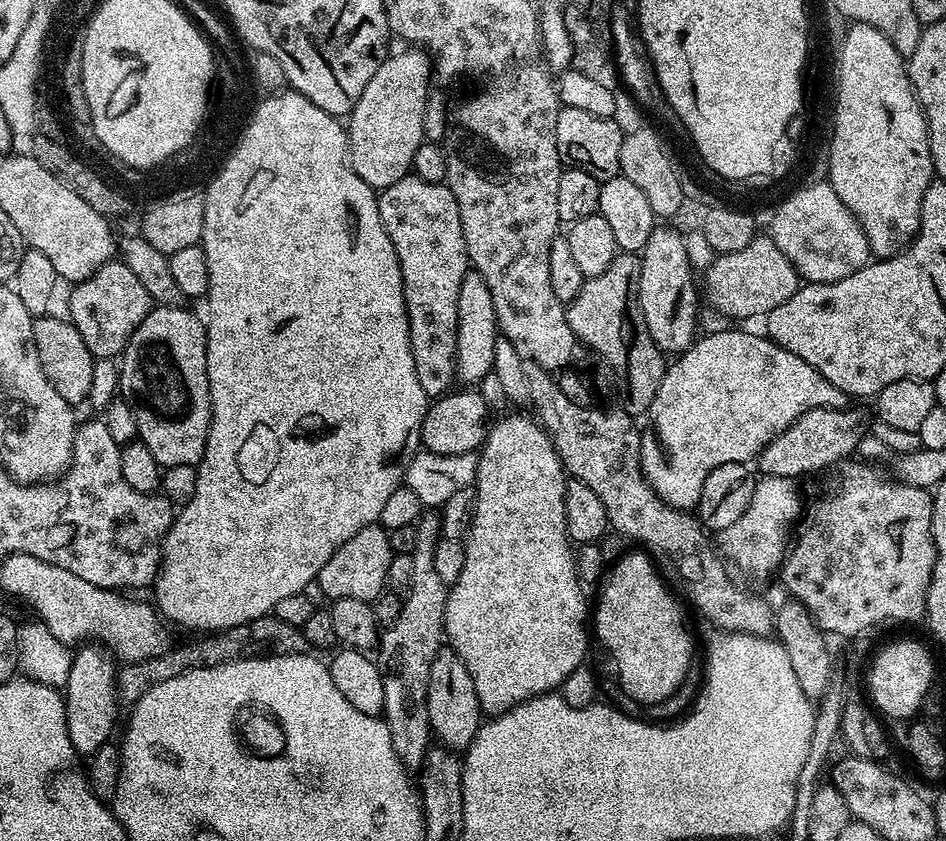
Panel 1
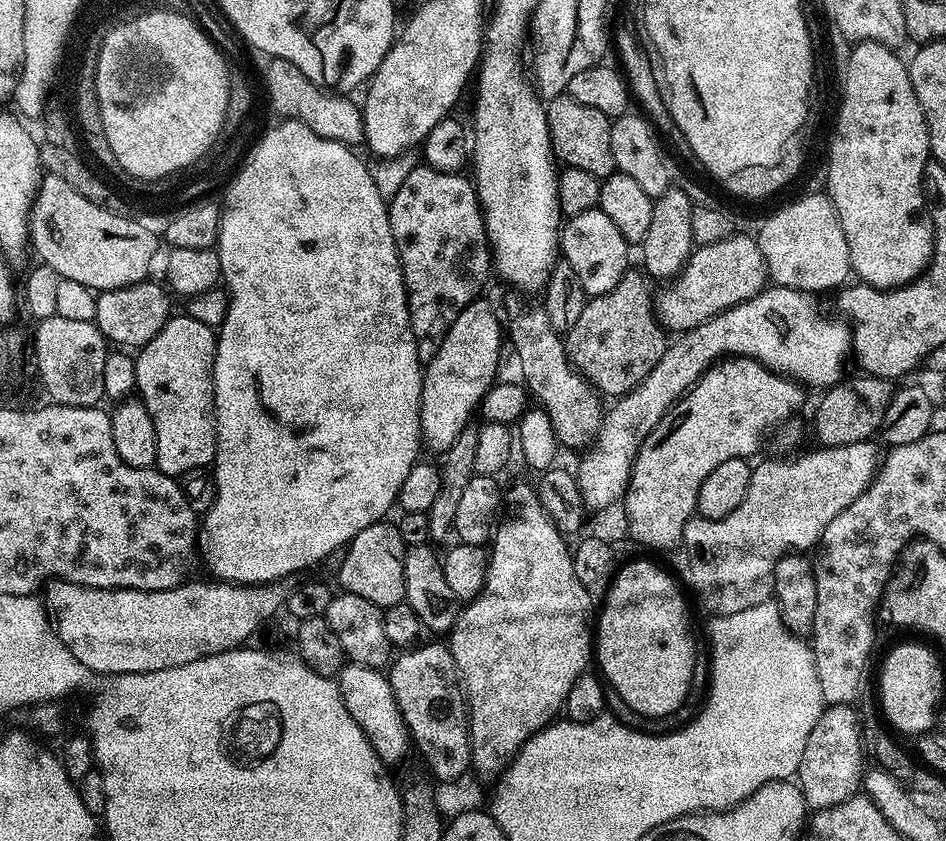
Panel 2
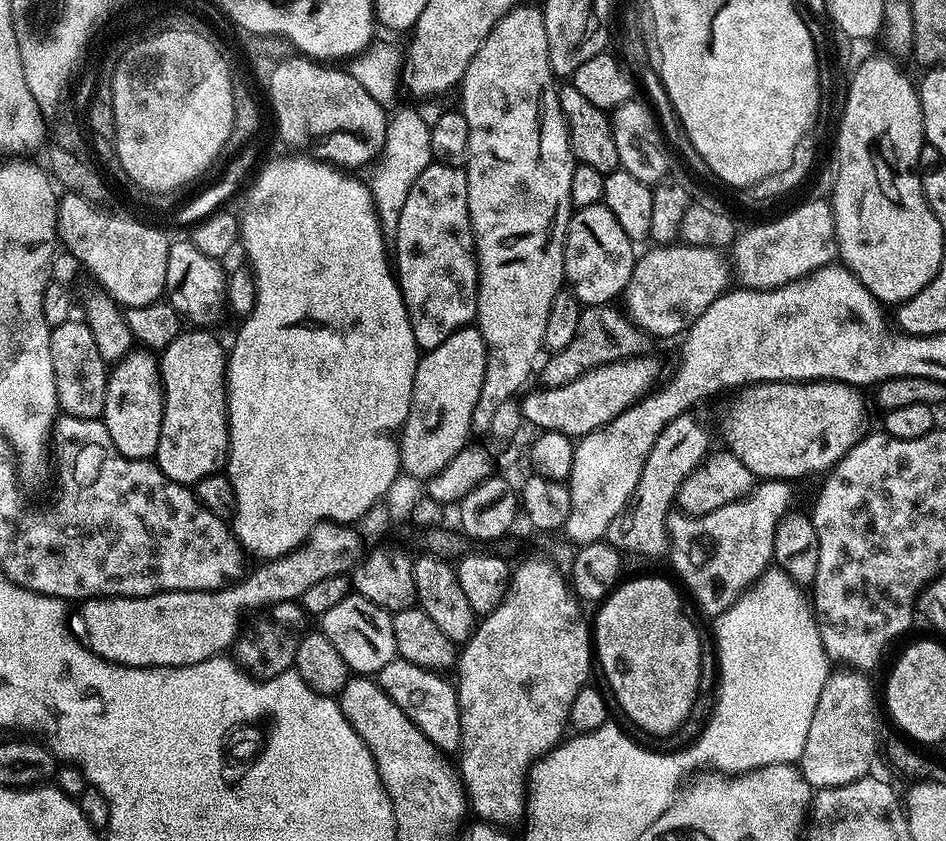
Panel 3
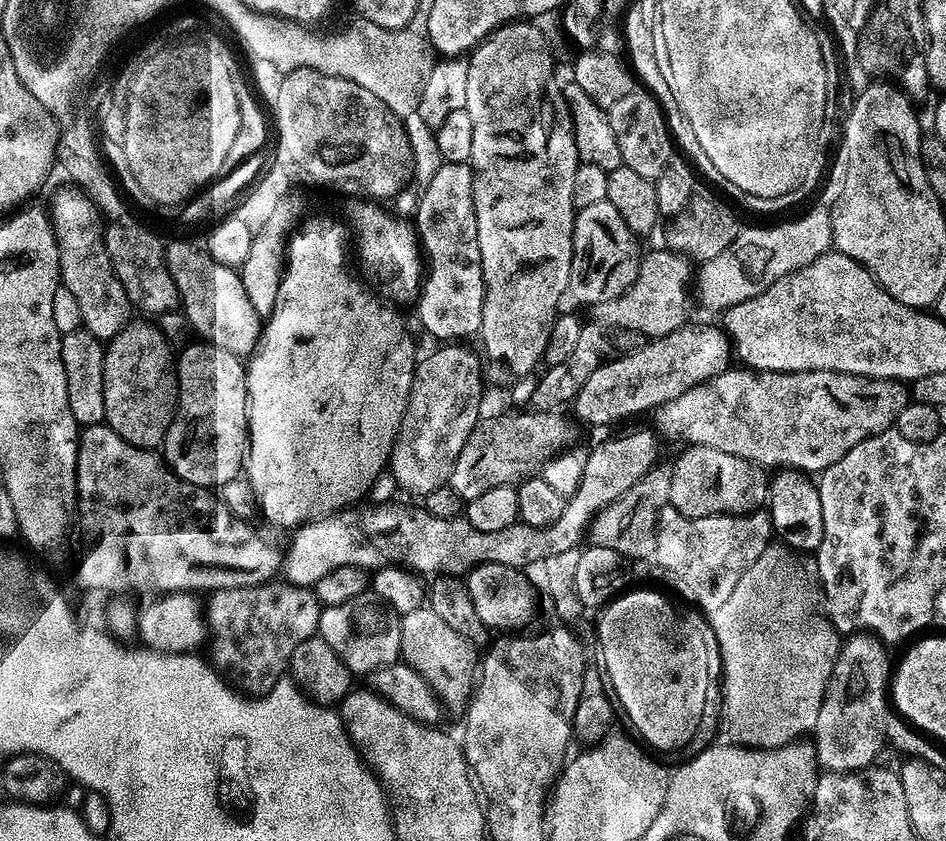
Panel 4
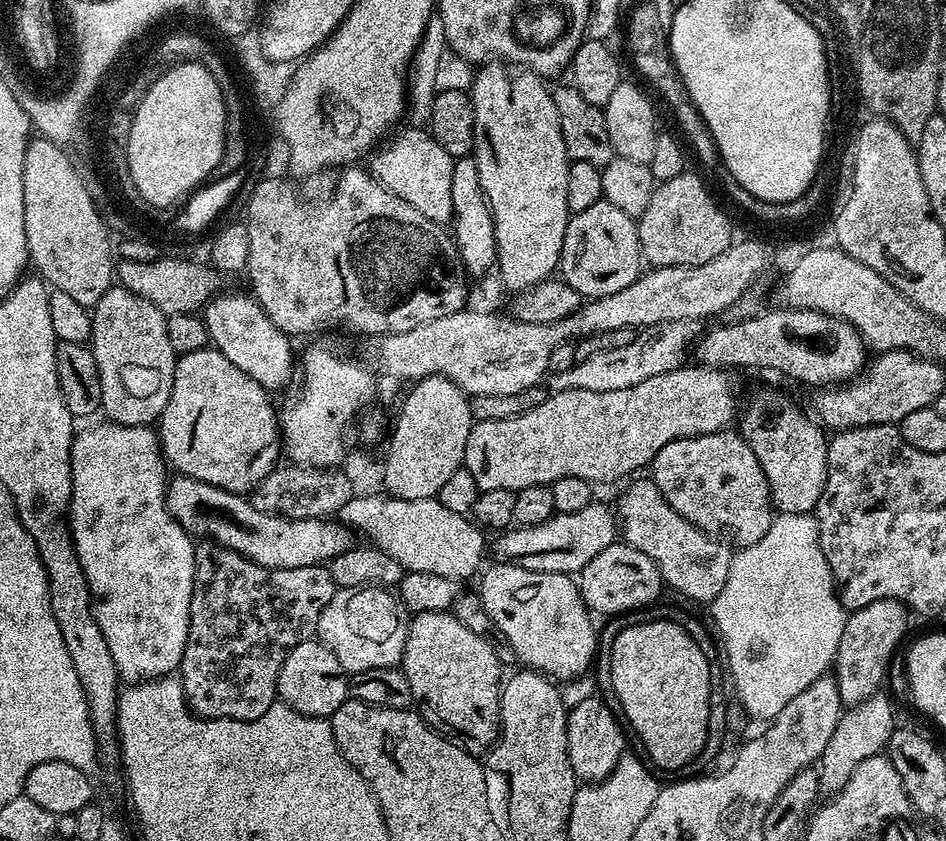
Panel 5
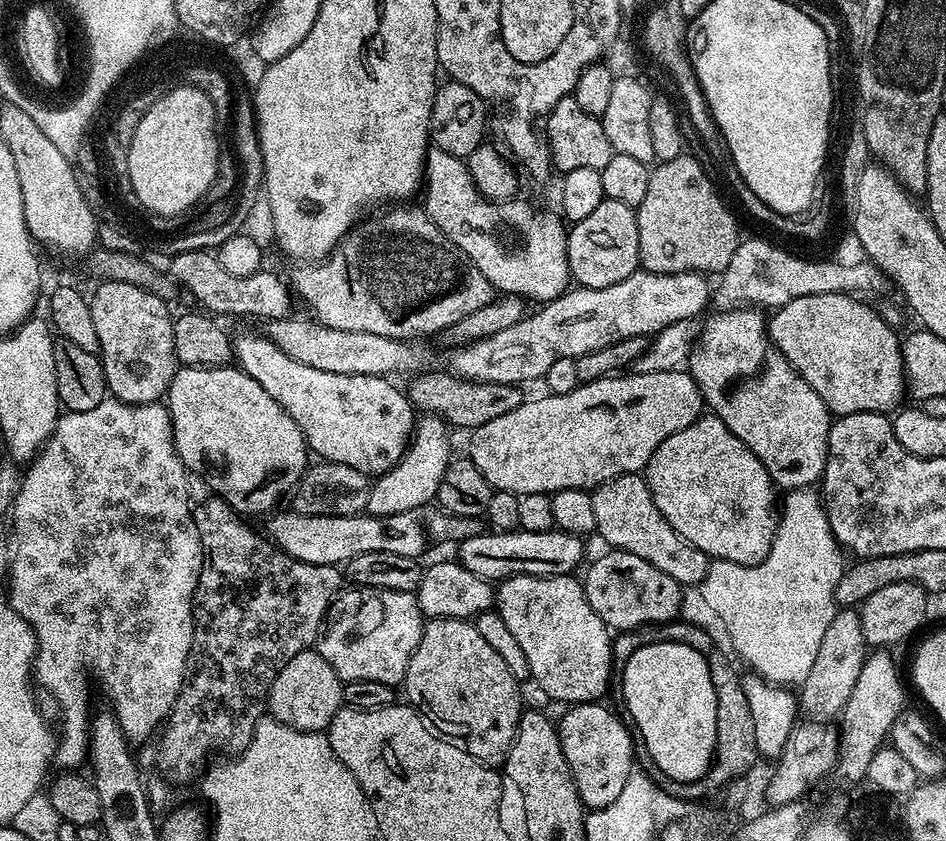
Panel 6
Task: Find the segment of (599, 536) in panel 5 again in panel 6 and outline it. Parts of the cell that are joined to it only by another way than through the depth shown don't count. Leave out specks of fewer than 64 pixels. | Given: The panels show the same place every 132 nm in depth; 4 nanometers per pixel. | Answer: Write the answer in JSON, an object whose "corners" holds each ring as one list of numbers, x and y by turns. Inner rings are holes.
{"corners":[[481,530,476,536,459,541,458,562,470,574,489,582,507,580,509,576,571,576,584,556,581,537,553,530,550,532,493,532]]}

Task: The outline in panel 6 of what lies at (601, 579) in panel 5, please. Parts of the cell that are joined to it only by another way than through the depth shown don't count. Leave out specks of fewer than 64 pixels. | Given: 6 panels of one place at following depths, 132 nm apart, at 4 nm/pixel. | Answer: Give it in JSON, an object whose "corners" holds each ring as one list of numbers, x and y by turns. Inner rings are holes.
{"corners":[[619,550,605,553,605,556,598,557,589,566,588,573,582,576,582,583,590,606,594,606,594,614,598,614,598,618,602,618,609,629,623,630,643,624,661,624,681,615,682,585,674,582,670,574,662,574,658,566,646,562,646,558,638,558,638,554]]}

